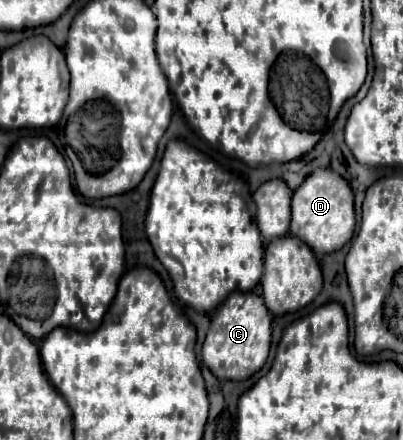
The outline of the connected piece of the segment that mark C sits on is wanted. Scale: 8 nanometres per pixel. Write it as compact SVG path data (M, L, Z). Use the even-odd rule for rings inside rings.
M231 293L225 303L215 311L207 339L201 349L203 363L217 379L243 381L257 373L269 355L271 347L271 317L257 293Z

